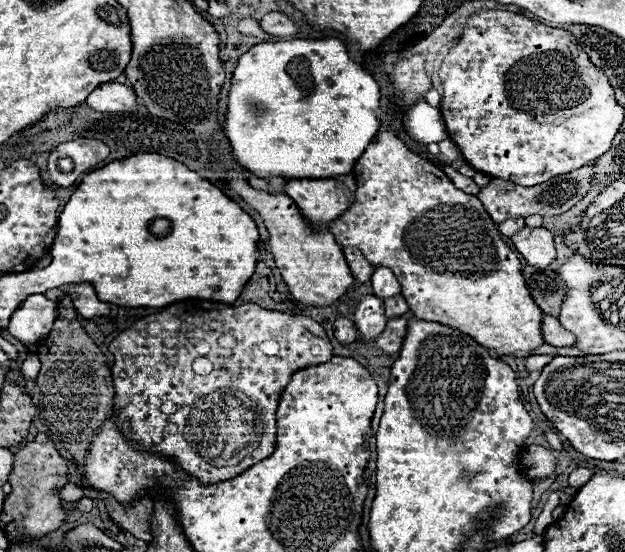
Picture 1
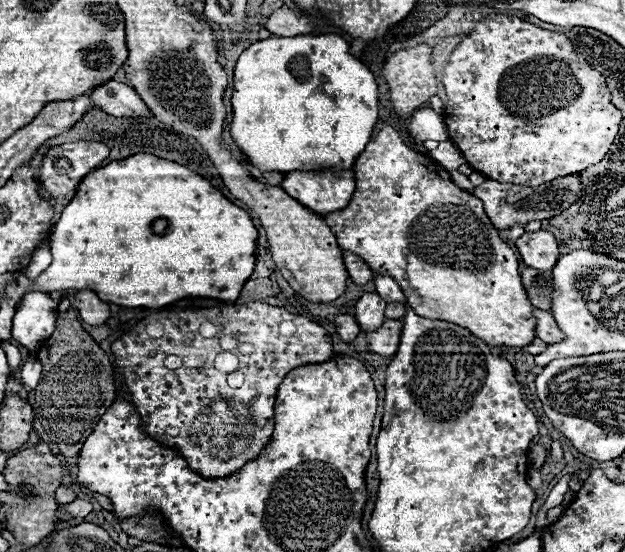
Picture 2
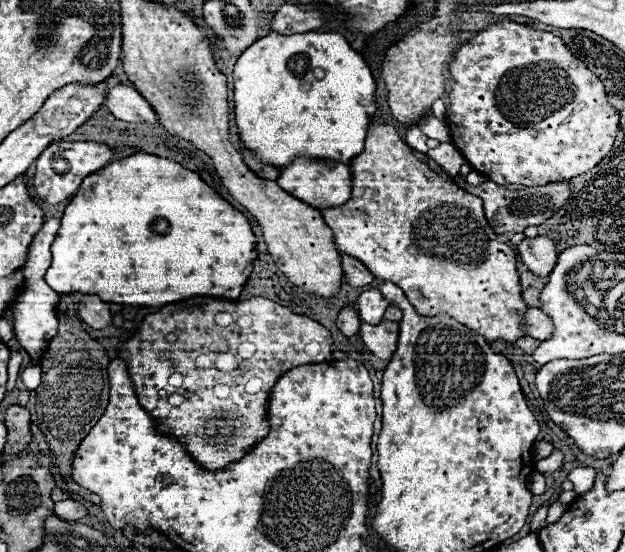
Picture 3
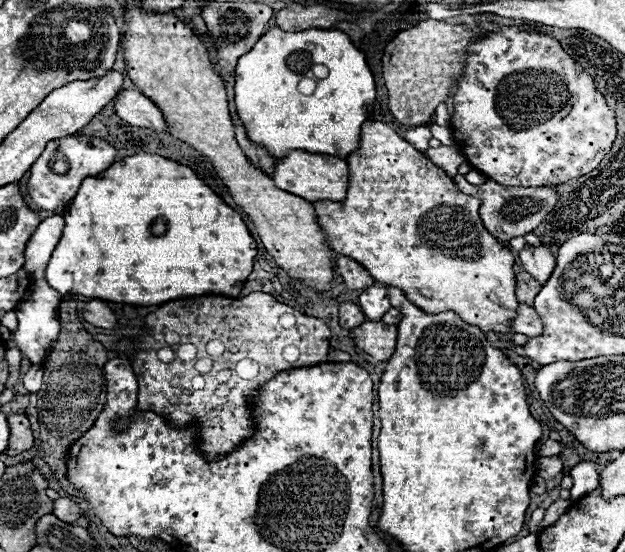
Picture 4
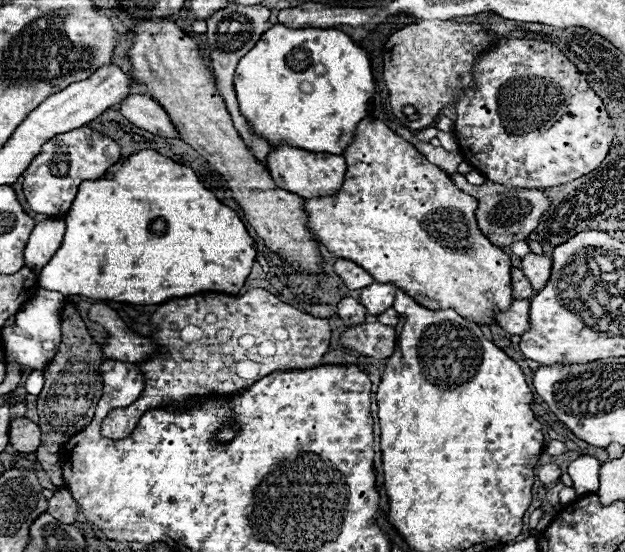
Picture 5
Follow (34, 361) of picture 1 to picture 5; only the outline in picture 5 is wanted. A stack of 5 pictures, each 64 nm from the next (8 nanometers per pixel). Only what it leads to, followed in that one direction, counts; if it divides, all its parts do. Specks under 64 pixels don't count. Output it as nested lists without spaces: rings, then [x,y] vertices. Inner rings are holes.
[[[34,370],[34,372],[28,376],[28,380],[26,380],[26,390],[28,390],[28,394],[38,396],[38,394],[42,392],[42,386],[44,386],[44,374],[42,374],[40,370]]]

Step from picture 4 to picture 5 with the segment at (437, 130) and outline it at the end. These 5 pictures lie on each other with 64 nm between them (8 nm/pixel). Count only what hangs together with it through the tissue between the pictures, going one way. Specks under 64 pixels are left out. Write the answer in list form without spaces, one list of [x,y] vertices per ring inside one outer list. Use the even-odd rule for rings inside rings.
[[[438,132],[438,140],[442,142],[442,148],[448,152],[460,152],[460,146],[456,144],[456,138],[448,132]]]

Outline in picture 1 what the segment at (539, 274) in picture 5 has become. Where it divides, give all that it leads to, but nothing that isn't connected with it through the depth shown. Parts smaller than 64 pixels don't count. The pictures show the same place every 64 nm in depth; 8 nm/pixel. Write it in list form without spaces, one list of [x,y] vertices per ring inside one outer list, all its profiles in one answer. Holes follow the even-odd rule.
[[[524,226],[518,234],[512,236],[516,250],[524,256],[528,266],[548,268],[556,260],[554,236],[546,228],[528,228]]]

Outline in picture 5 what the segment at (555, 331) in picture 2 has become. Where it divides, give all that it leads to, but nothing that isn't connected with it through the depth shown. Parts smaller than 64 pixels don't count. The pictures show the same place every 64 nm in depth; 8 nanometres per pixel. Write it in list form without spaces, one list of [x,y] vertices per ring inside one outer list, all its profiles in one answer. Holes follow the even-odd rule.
[[[514,300],[508,310],[496,312],[494,320],[508,334],[522,334],[528,328],[528,314],[530,314],[528,306],[530,300]]]

